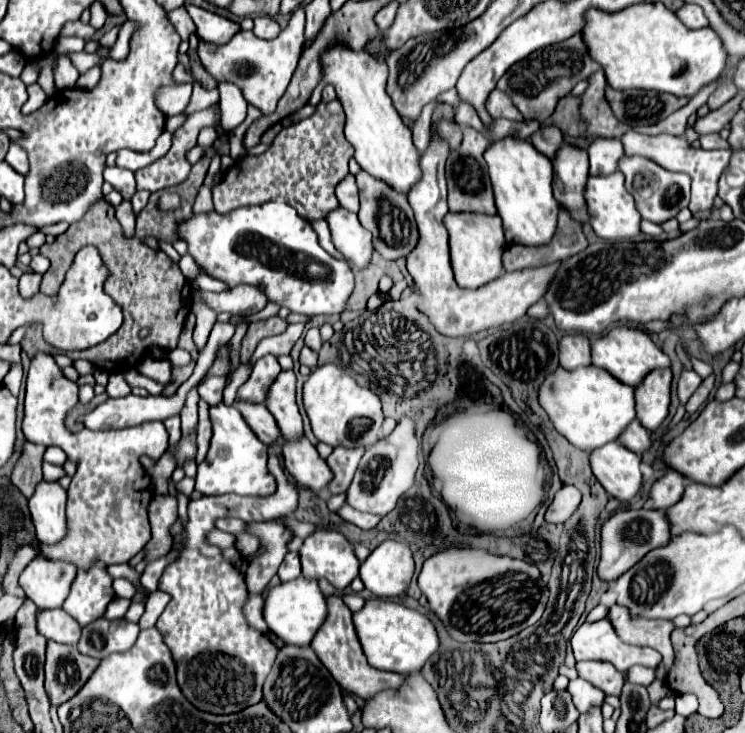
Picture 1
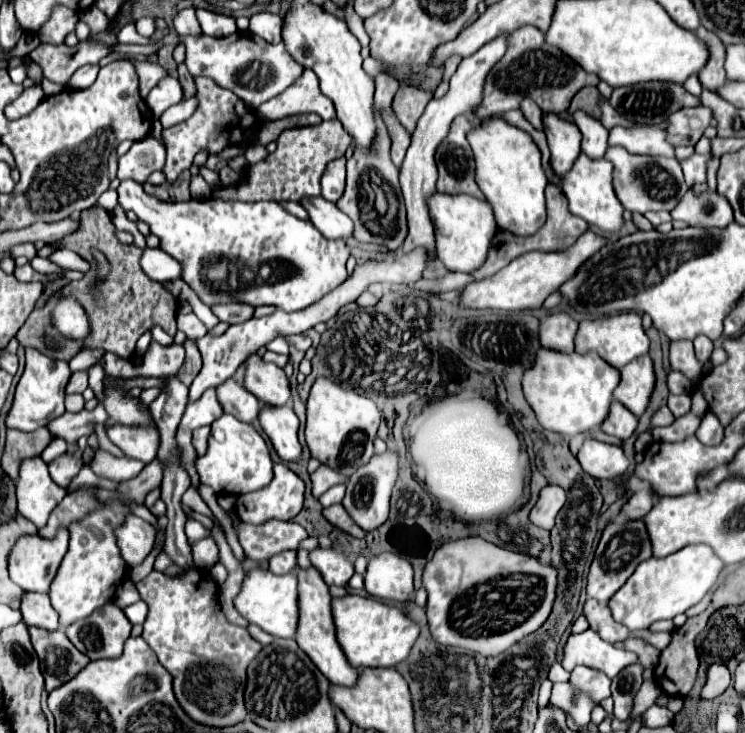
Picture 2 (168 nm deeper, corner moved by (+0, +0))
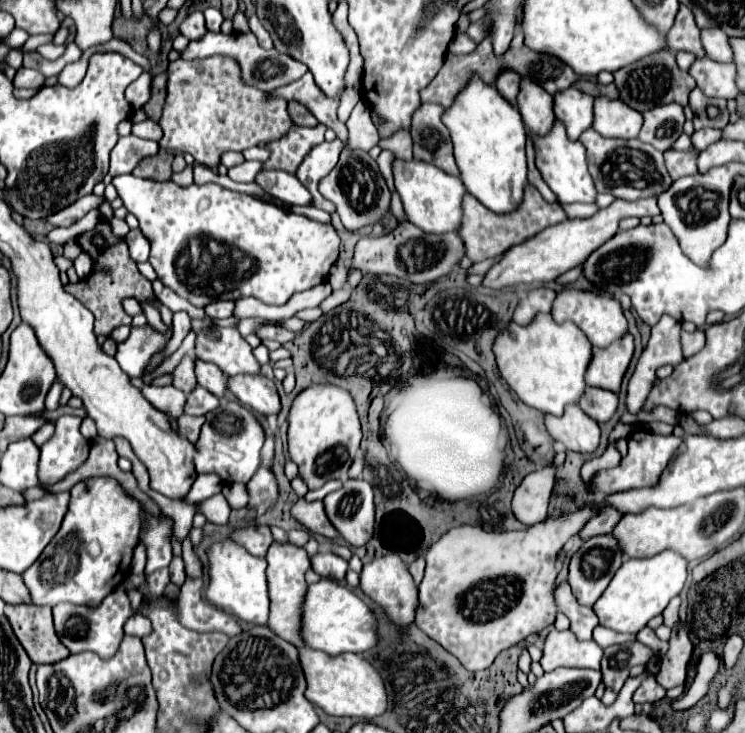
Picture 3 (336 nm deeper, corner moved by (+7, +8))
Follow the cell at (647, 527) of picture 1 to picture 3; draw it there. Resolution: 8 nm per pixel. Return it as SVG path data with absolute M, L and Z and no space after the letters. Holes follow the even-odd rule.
M613 533L587 539L581 545L581 549L571 557L569 563L569 585L577 595L577 601L583 605L595 605L595 599L601 597L601 593L607 589L609 581L613 579L613 573L623 565L623 561L625 561L625 553Z

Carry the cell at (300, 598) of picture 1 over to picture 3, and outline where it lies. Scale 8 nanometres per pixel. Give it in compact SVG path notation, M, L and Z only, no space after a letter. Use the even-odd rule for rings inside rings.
M235 541L215 543L209 551L209 585L205 597L225 613L235 615L241 621L267 625L269 619L269 587L267 587L267 561L253 557L243 545Z

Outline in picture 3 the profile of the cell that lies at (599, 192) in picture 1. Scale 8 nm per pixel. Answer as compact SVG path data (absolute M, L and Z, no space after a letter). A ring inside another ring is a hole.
M557 121L557 127L553 127L549 135L535 137L535 147L537 147L537 167L561 205L595 203L597 189L587 167L587 149L583 147L583 143L571 141L567 137L563 123Z

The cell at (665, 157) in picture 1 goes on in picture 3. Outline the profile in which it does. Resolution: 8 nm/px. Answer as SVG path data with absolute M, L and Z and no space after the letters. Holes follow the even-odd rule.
M607 97L595 99L595 121L593 129L601 133L603 137L615 137L615 139L637 139L643 115L633 111L631 107L625 107L625 103L609 101Z

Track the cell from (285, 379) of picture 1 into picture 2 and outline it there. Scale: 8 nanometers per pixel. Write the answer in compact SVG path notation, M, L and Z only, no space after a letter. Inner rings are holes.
M258 353L248 355L244 367L246 367L246 375L242 385L252 395L256 395L256 399L276 407L292 403L290 385L280 367L276 367L274 363L264 363L264 359Z

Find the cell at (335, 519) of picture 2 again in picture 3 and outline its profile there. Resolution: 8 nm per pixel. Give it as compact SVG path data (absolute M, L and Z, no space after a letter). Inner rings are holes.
M299 499L293 509L291 509L291 515L301 521L309 531L313 533L319 533L319 535L325 535L329 539L335 539L339 537L337 529L333 527L333 523L329 521L327 513L325 513L325 505L323 501L305 501L305 499Z

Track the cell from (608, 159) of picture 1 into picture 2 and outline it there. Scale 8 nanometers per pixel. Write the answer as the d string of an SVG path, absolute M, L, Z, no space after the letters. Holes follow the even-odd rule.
M574 111L572 117L582 133L582 145L580 145L582 151L592 159L604 157L608 149L608 129L598 119L590 117L584 111Z

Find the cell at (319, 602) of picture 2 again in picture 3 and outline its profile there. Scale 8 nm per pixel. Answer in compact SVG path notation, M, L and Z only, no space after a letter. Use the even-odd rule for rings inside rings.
M273 543L269 547L267 555L269 571L269 599L271 599L271 613L269 613L269 627L285 641L293 643L295 647L307 647L303 641L303 603L305 603L305 593L307 593L307 581L305 573L311 569L309 555L303 547L295 547L291 543Z

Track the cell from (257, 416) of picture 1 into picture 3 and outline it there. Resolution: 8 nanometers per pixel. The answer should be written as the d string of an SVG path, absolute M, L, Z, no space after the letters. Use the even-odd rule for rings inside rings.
M195 359L195 373L197 373L197 383L201 387L205 387L207 391L211 391L213 395L217 395L219 399L229 395L227 377L217 365L201 361L201 359Z

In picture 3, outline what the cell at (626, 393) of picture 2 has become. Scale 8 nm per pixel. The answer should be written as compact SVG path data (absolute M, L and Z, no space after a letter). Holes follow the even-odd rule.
M627 335L621 343L613 343L613 347L593 349L593 363L589 365L587 385L599 387L605 391L619 393L623 377L633 357L633 337Z

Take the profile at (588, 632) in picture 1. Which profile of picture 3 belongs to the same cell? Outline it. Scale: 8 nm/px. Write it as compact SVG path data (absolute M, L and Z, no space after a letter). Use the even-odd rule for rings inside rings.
M553 629L543 647L541 665L545 671L553 671L557 667L589 667L599 669L603 659L603 649L591 641L579 641L573 631L557 631Z

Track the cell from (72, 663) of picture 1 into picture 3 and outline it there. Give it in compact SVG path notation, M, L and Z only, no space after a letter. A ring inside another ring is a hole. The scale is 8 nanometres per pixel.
M7 605L5 615L35 665L51 665L71 655L55 633L51 607Z

